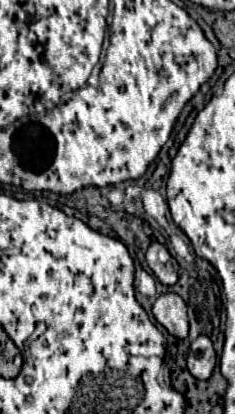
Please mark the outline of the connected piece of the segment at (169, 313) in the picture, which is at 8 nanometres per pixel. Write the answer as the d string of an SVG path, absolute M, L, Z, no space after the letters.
M175 293L161 295L153 303L153 315L173 337L185 339L189 335L187 305L183 303L183 299L179 295L175 295Z

